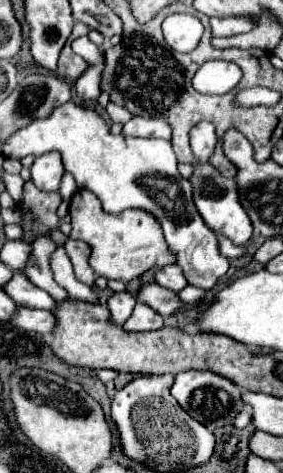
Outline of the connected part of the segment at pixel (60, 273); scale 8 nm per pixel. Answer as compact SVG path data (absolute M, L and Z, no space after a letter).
M56 248L56 250L54 250L54 254L52 254L52 258L50 258L50 268L52 268L54 280L56 280L72 298L86 300L86 302L98 302L98 300L96 300L96 292L74 278L70 258L66 256L66 252L64 252L62 248Z

